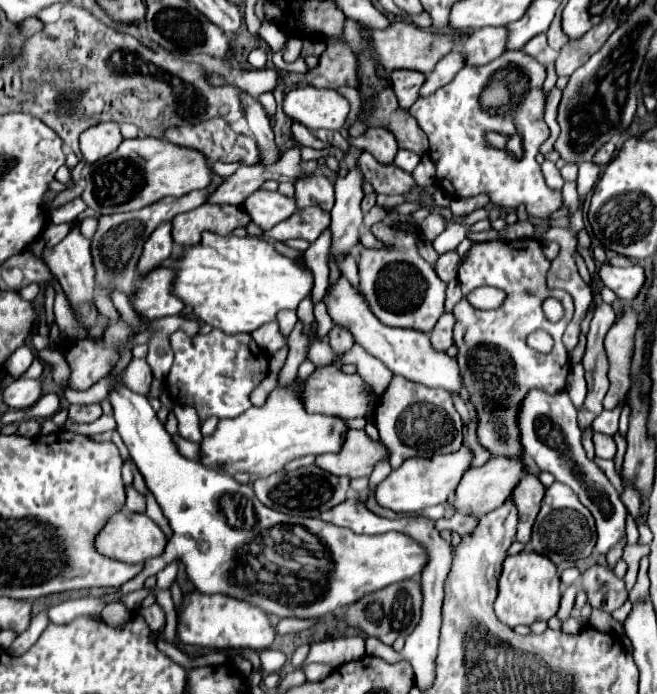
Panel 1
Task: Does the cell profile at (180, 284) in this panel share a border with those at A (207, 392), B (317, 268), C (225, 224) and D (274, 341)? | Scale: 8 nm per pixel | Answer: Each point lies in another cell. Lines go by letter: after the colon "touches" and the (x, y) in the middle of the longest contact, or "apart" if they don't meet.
A: touches (228, 333)
B: touches (311, 275)
C: touches (200, 237)
D: touches (262, 325)

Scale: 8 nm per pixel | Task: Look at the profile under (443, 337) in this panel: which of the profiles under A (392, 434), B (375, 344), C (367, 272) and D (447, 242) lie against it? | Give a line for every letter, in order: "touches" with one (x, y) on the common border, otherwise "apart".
A: apart
B: touches (433, 346)
C: touches (435, 322)
D: apart

